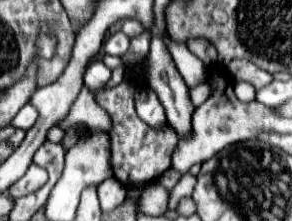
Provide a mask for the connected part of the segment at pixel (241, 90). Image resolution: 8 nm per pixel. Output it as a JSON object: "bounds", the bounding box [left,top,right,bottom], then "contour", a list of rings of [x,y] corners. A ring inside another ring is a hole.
{"bounds":[235,81,255,103],"contour":[[[237,81],[237,83],[235,83],[235,95],[237,95],[237,99],[243,101],[243,103],[255,101],[255,89],[253,89],[249,83],[243,83],[243,81]]]}

